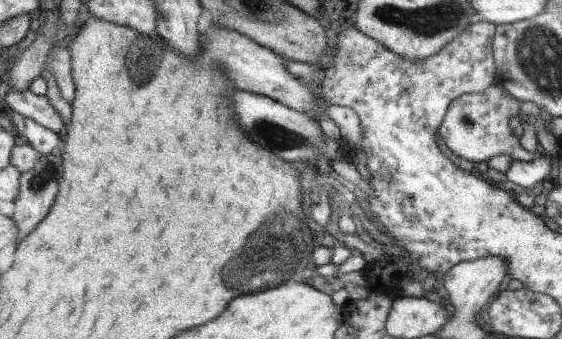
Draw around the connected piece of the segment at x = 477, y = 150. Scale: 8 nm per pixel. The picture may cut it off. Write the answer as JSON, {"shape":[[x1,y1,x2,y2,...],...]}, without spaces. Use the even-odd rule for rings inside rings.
{"shape":[[496,82,489,88,471,94,462,94,449,102,447,117,441,126,441,134,453,154,469,162,486,162,491,156,509,154,512,160,529,162,534,154,525,151,519,145,519,139,510,131,508,120,517,116,518,101,503,93,503,88]]}

